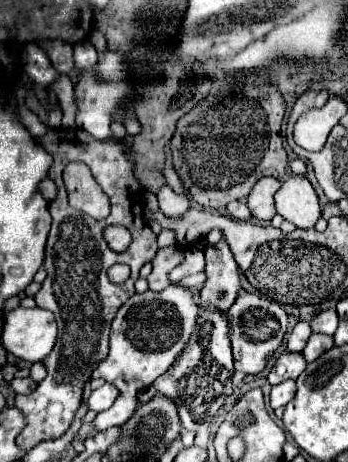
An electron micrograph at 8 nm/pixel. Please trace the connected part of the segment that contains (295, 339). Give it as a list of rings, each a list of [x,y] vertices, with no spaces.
[[[299,322],[299,324],[293,328],[293,332],[291,332],[289,340],[287,340],[287,348],[289,348],[291,352],[301,352],[301,350],[305,348],[309,336],[311,336],[311,326],[309,326],[309,322]]]

